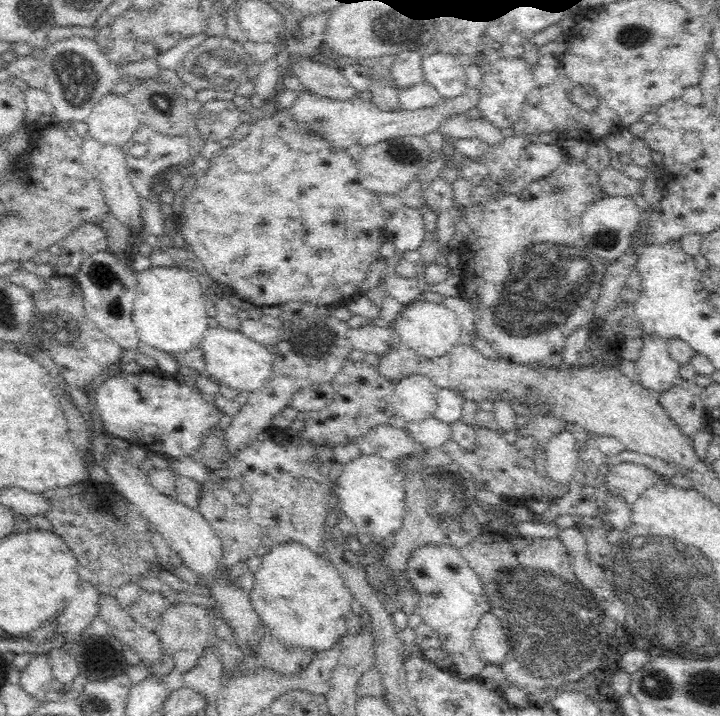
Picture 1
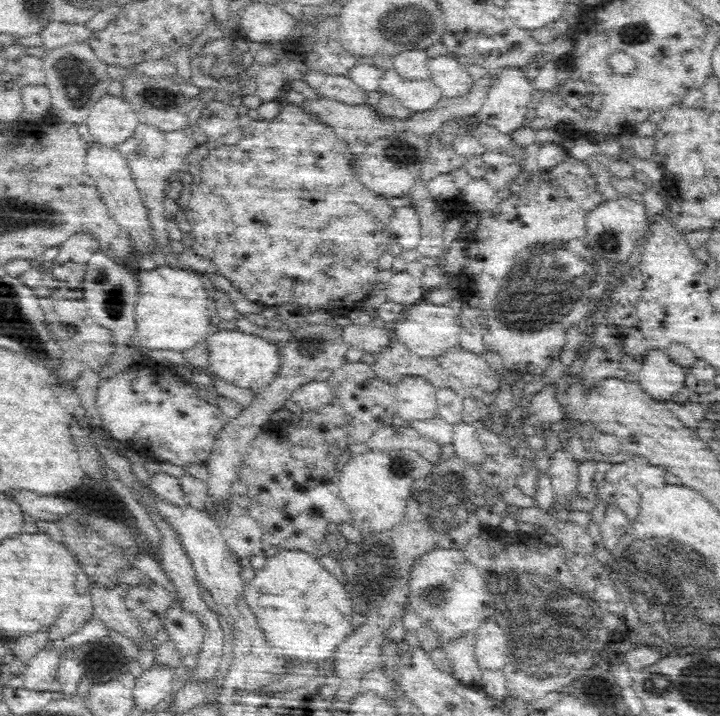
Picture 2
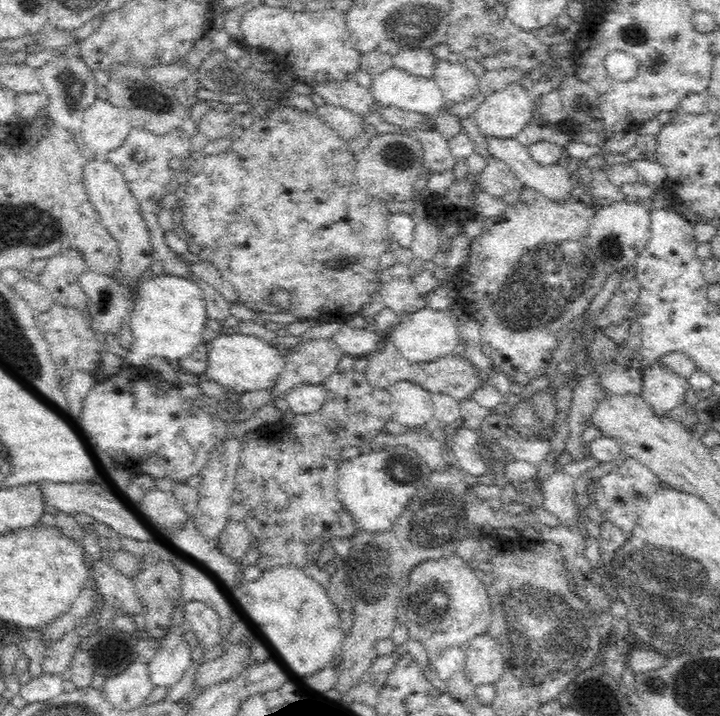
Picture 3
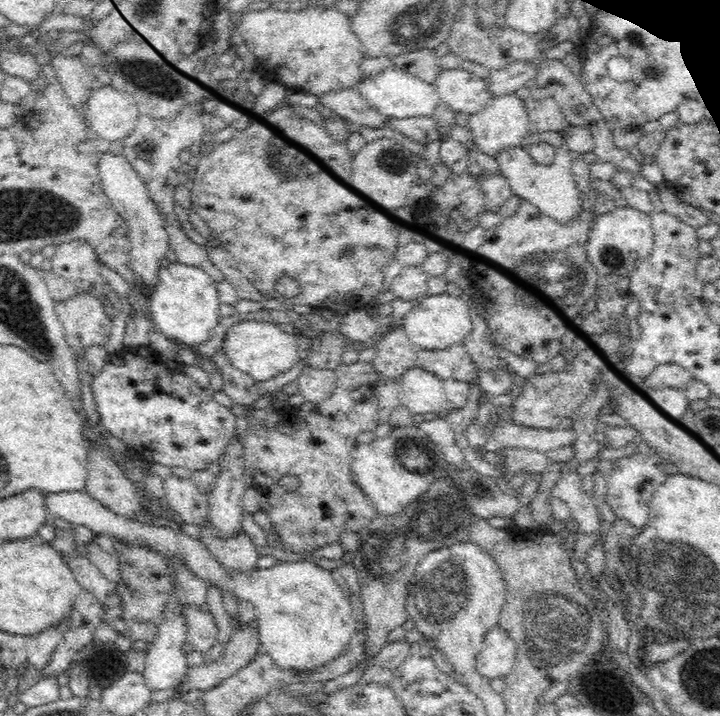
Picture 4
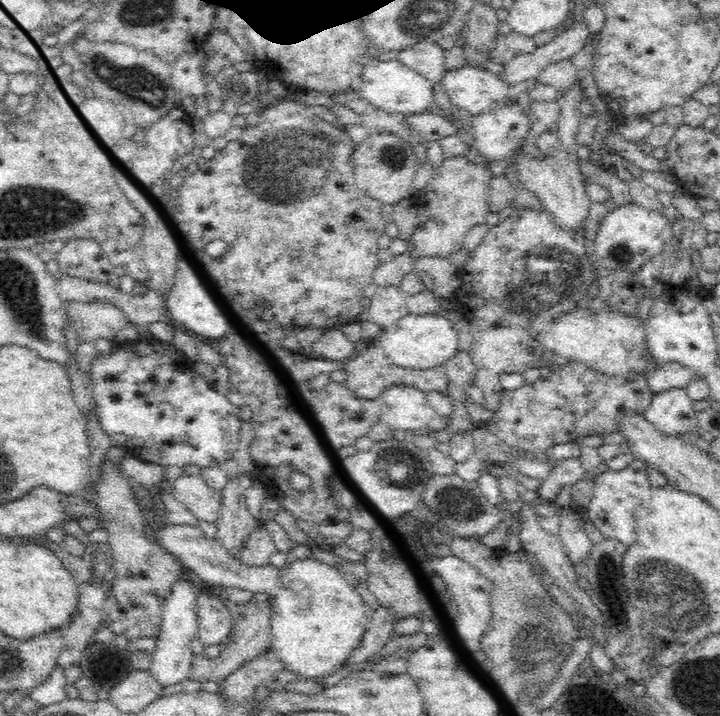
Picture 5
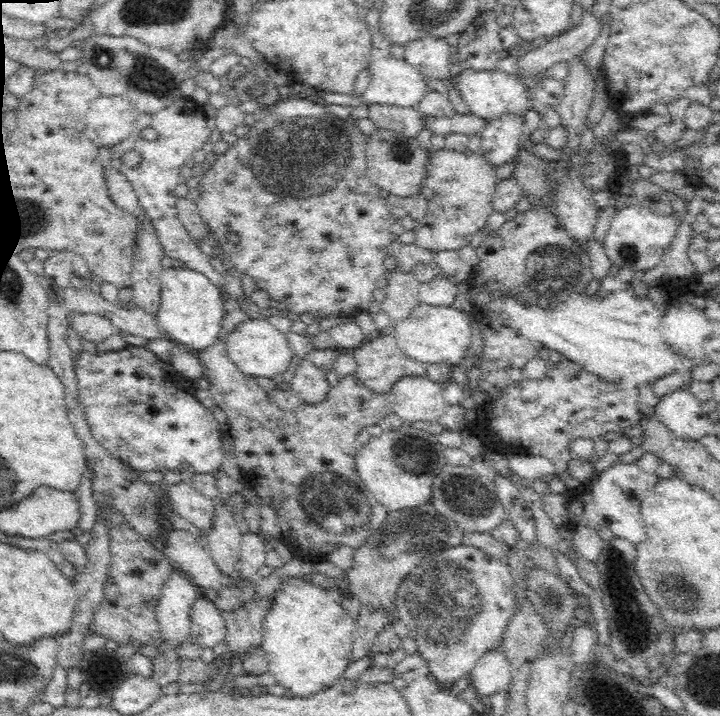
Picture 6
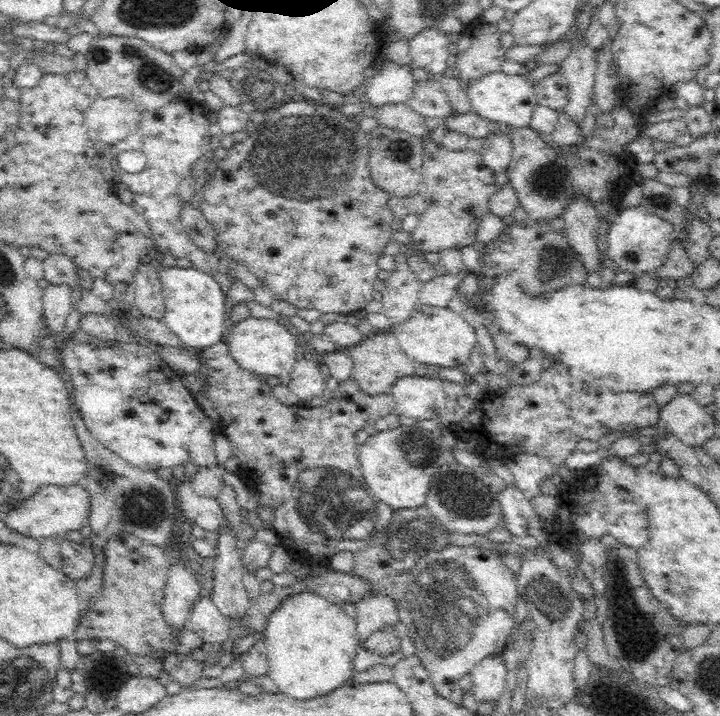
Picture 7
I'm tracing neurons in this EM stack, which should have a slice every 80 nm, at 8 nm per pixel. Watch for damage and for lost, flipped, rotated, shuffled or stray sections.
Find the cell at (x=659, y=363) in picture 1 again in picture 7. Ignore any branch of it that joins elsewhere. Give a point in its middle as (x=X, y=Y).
(x=684, y=417)

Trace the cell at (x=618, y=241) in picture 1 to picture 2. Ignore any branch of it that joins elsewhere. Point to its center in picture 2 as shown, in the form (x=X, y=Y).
(x=613, y=228)

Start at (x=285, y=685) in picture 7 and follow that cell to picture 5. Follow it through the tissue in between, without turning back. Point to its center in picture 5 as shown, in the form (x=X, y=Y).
(x=317, y=619)

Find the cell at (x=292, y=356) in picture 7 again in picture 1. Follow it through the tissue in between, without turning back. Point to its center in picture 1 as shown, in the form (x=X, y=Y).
(x=231, y=359)

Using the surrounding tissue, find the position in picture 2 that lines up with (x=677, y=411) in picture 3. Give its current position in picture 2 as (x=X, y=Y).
(x=681, y=407)

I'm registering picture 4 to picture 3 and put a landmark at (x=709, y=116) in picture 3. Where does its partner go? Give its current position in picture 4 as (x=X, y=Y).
(x=706, y=119)

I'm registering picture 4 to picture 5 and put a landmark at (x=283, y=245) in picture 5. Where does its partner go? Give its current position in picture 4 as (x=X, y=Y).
(x=302, y=228)

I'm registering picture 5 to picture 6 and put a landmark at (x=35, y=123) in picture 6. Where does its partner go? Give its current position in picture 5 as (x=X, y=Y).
(x=44, y=117)

